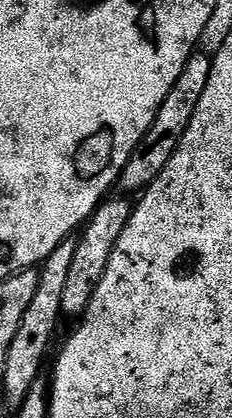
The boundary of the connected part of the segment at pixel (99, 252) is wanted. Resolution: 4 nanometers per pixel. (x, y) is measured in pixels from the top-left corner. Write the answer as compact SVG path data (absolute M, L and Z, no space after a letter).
M105 199L100 202L79 234L74 261L70 265L70 273L63 287L61 311L65 318L79 319L90 307L90 299L94 299L94 291L98 283L102 283L102 275L106 275L110 255L114 255L114 247L118 247L118 239L122 239L122 231L126 231L126 223L130 223L133 202L128 199L112 200Z

